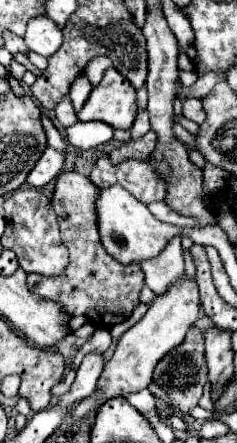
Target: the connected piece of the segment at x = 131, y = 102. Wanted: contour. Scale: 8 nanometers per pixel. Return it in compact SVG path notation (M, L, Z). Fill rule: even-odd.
M115 68L105 72L99 86L91 90L85 106L77 114L81 122L99 120L113 130L129 130L137 116L137 90Z

